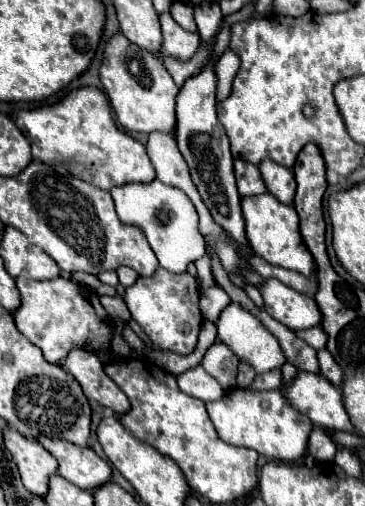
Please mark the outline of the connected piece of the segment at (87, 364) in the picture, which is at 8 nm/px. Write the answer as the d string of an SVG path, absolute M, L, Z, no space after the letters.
M71 350L65 360L65 368L77 378L89 400L111 408L115 414L129 412L131 404L125 392L103 372L103 364L93 352Z

